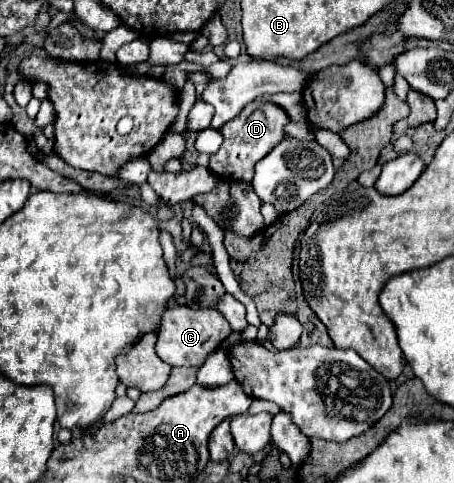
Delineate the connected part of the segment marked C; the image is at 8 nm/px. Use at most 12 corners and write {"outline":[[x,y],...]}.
{"outline":[[169,306],[157,354],[201,366],[231,334],[215,308]]}

